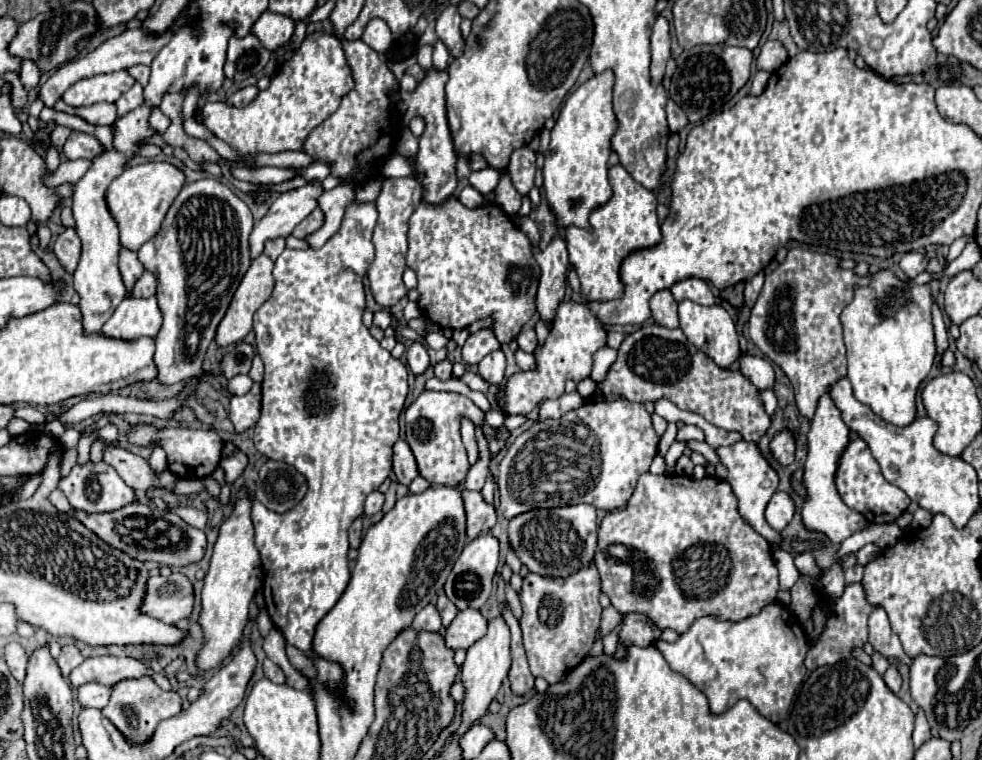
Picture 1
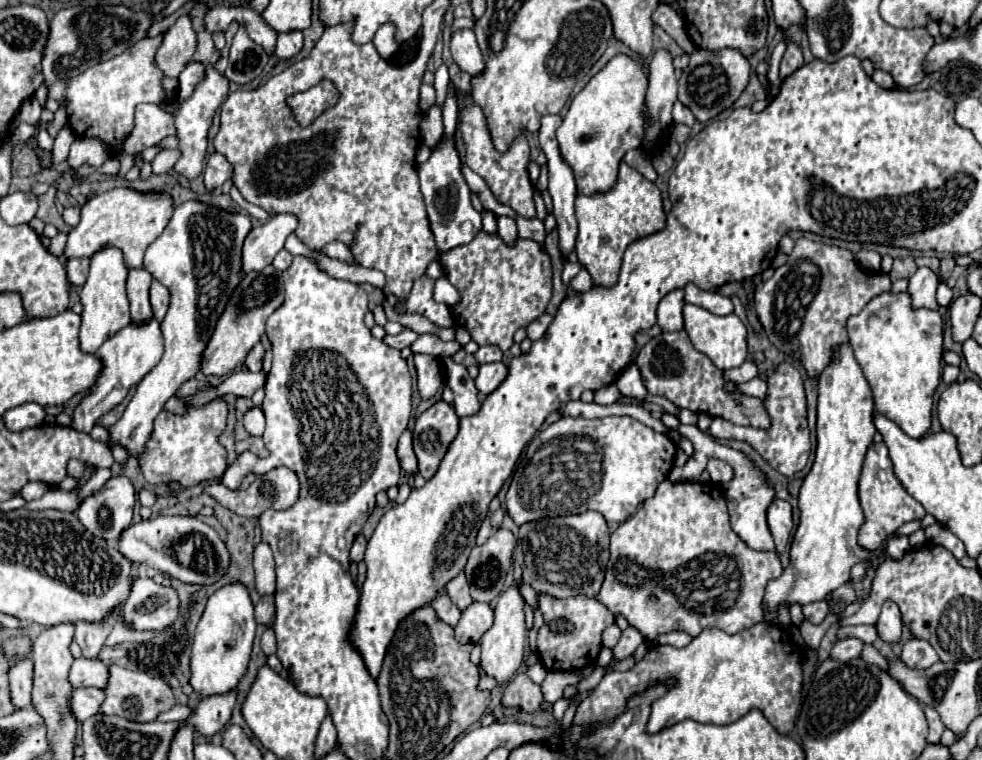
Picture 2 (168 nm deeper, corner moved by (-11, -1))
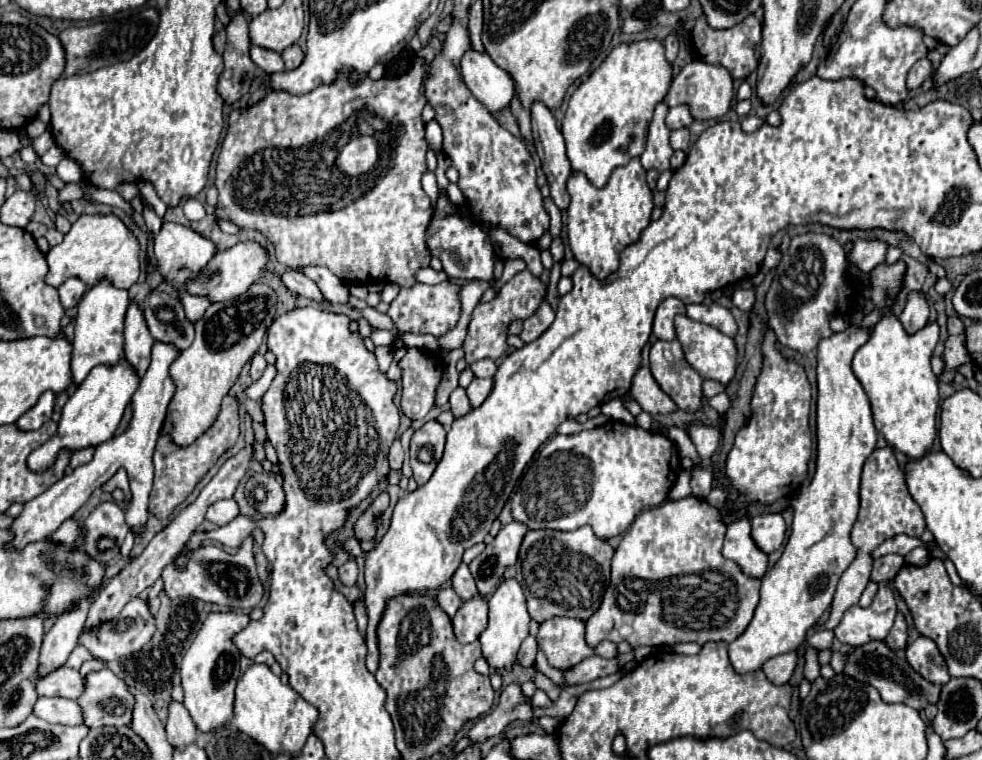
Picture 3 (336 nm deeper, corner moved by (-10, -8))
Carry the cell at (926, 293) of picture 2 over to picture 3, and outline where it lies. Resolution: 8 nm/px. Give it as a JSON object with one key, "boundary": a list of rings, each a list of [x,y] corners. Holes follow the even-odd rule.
{"boundary":[[[909,291],[903,313],[899,315],[903,327],[907,331],[917,331],[919,327],[925,327],[929,323],[929,315],[931,315],[929,303],[923,291]]]}

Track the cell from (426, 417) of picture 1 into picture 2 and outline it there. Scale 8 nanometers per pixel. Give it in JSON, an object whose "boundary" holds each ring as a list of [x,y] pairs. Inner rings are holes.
{"boundary":[[[442,400],[416,418],[412,436],[420,476],[430,480],[436,474],[456,434],[458,434],[458,416],[454,408]]]}

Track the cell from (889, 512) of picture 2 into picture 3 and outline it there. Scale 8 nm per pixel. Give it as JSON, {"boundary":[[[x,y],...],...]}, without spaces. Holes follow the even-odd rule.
{"boundary":[[[891,447],[875,449],[869,459],[865,461],[863,467],[863,477],[861,477],[861,509],[859,509],[859,519],[853,525],[851,531],[851,541],[857,549],[855,561],[845,569],[845,573],[839,579],[835,597],[833,597],[833,609],[831,615],[825,623],[815,623],[813,631],[823,631],[823,629],[835,629],[843,617],[843,613],[859,603],[859,597],[863,589],[869,583],[871,577],[871,567],[873,567],[873,551],[889,537],[905,533],[911,537],[921,537],[925,531],[925,517],[919,509],[919,505],[913,501],[913,497],[907,491],[903,471],[893,455]]]}

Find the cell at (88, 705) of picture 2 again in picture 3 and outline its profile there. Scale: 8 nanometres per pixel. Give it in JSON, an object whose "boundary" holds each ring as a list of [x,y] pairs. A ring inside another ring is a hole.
{"boundary":[[[39,697],[33,709],[35,715],[49,723],[59,725],[83,725],[83,709],[73,699],[63,697]]]}

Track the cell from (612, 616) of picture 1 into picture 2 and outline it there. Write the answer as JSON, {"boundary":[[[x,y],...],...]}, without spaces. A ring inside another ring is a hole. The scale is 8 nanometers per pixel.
{"boundary":[[[612,624],[612,626],[608,626],[604,632],[602,632],[602,646],[606,646],[606,648],[614,648],[616,646],[616,642],[620,640],[620,628],[616,626],[616,624]]]}

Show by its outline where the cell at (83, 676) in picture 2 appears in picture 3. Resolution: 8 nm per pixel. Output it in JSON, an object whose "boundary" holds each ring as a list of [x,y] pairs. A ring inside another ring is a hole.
{"boundary":[[[59,667],[59,671],[53,671],[43,679],[37,677],[35,689],[39,695],[47,695],[47,697],[79,699],[85,691],[85,677],[77,669]]]}

